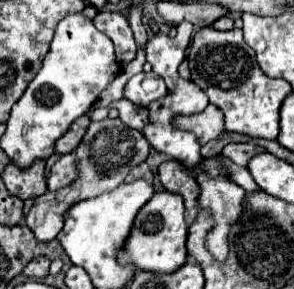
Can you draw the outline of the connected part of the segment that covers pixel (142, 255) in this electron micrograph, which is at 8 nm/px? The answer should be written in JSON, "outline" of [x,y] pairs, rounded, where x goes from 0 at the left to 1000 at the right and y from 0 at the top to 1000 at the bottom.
{"outline":[[[541,661],[514,682],[514,696],[473,730],[452,799],[405,869],[405,910],[466,917],[466,938],[541,938],[541,945],[588,945],[602,938],[636,896],[636,772],[629,772],[629,716],[622,682]]]}

